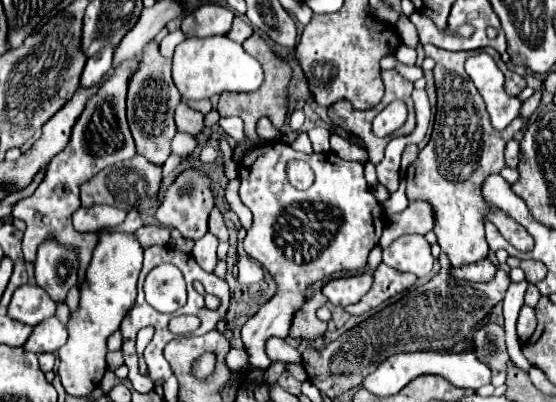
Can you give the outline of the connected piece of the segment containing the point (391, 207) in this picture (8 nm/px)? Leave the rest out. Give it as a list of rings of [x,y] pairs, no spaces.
[[[403,177],[399,189],[392,193],[388,201],[382,202],[382,207],[384,207],[386,215],[394,215],[394,213],[404,211],[407,205],[408,198],[406,196],[406,180],[405,177]]]

